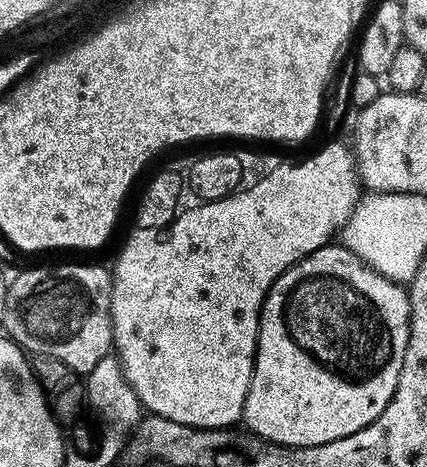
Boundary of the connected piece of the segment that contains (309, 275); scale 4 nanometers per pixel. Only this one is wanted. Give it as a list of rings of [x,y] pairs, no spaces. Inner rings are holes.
[[[329,242],[303,256],[270,286],[260,311],[256,365],[242,417],[247,431],[270,444],[305,448],[370,426],[394,398],[409,334],[410,306],[401,285],[375,272],[340,242]]]

